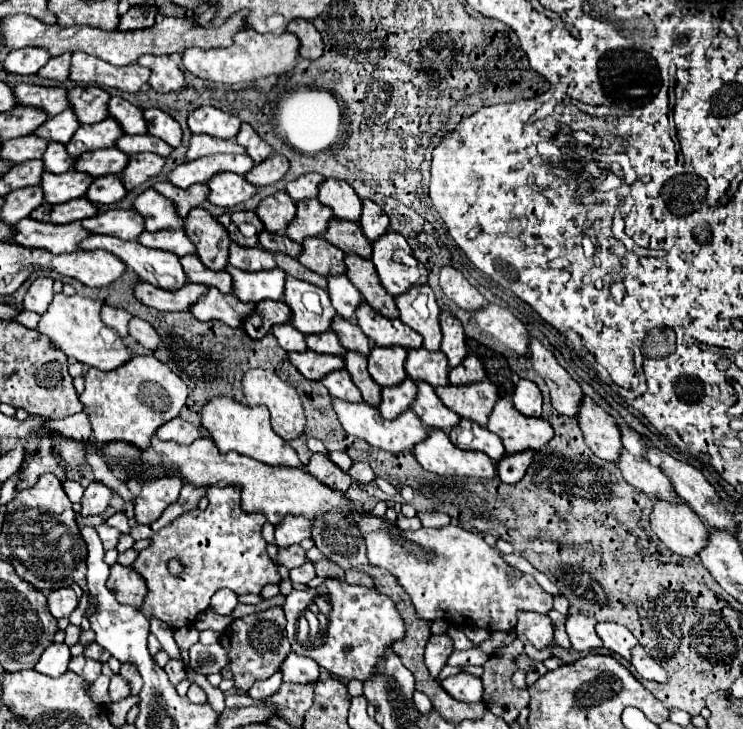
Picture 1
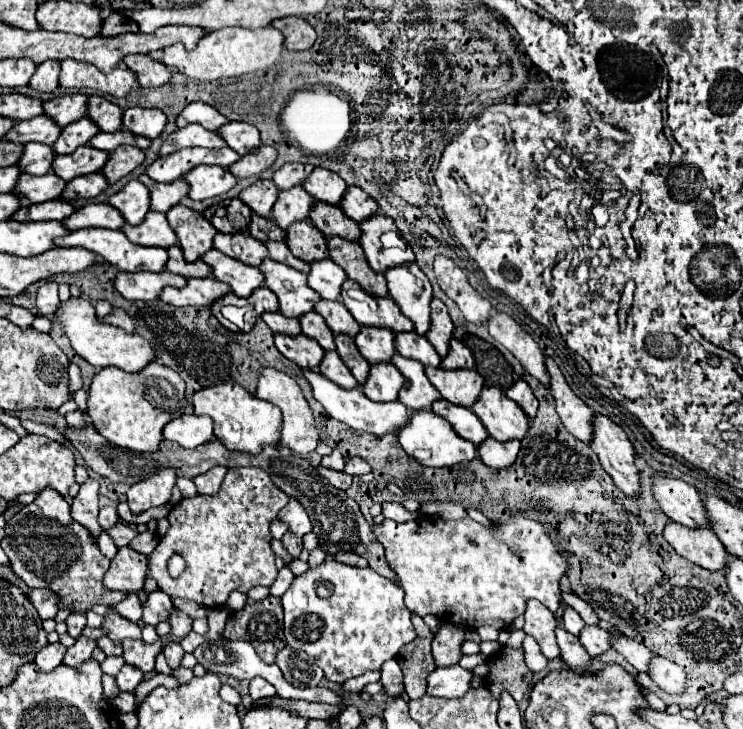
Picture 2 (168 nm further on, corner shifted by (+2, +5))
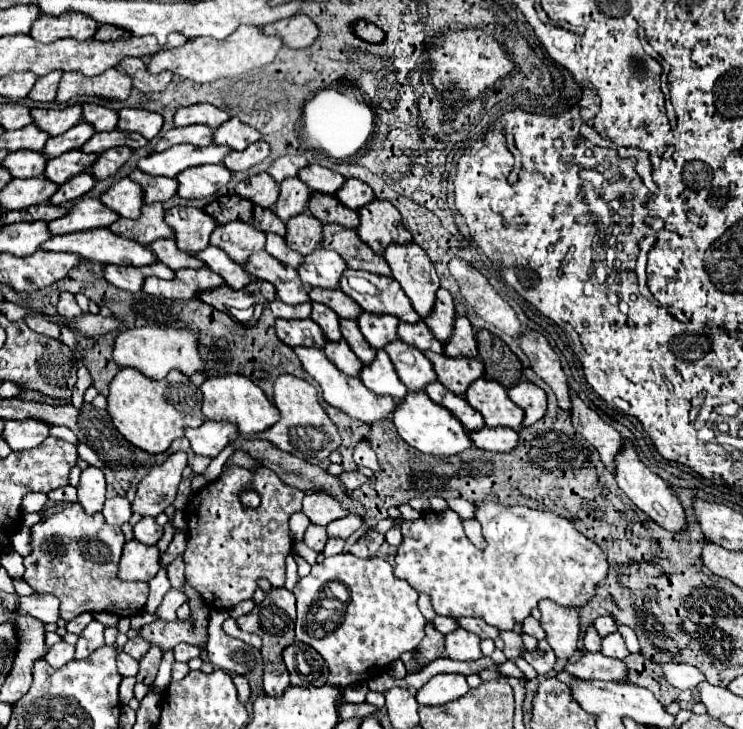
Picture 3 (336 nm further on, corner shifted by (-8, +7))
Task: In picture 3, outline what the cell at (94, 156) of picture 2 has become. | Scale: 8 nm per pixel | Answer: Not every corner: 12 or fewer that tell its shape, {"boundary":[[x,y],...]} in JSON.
{"boundary":[[68,151],[46,165],[46,177],[62,185],[84,173],[96,153]]}

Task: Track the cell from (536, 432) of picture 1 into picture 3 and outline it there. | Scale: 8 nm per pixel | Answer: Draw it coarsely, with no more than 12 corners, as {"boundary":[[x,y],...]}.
{"boundary":[[484,377],[464,399],[486,427],[522,427],[522,409]]}

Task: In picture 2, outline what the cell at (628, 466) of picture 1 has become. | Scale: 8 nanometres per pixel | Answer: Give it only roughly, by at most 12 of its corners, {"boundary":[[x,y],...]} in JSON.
{"boundary":[[654,477],[654,497],[676,523],[710,527],[698,491]]}

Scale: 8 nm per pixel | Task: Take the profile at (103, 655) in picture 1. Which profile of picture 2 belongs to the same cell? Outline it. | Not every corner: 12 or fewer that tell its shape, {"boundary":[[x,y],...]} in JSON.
{"boundary":[[100,637],[96,645],[106,655],[122,655],[122,643]]}

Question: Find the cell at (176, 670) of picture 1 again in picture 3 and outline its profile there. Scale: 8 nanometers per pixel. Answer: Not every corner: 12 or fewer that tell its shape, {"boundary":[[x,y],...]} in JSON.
{"boundary":[[178,643],[176,661],[188,663],[200,655],[196,645]]}

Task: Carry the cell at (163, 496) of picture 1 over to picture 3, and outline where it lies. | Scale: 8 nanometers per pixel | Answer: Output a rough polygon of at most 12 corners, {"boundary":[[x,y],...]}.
{"boundary":[[186,453],[156,465],[136,487],[132,511],[156,517],[176,499]]}

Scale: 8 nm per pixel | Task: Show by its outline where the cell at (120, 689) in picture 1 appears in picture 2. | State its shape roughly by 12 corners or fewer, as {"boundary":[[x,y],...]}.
{"boundary":[[128,665],[116,675],[120,691],[134,691],[144,673]]}

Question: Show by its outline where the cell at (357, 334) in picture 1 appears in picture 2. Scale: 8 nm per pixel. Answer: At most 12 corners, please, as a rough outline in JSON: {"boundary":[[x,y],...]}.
{"boundary":[[340,301],[316,303],[314,311],[326,319],[334,333],[354,337],[356,319]]}

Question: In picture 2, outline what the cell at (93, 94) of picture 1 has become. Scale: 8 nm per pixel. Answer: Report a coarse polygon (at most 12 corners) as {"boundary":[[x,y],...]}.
{"boundary":[[86,95],[46,101],[44,115],[64,127],[84,117]]}

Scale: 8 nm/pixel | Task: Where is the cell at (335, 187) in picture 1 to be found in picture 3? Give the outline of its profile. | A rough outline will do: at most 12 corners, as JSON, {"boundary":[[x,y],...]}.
{"boundary":[[320,167],[298,173],[312,191],[334,195],[346,181],[340,173]]}

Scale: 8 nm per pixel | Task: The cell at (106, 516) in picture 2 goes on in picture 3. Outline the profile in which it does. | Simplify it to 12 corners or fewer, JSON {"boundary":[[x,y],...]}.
{"boundary":[[126,497],[104,503],[102,515],[108,525],[130,521],[132,509]]}

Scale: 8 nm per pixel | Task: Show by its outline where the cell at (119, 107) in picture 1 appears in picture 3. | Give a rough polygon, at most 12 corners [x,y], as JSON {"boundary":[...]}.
{"boundary":[[84,103],[82,117],[96,131],[114,131],[118,113]]}

